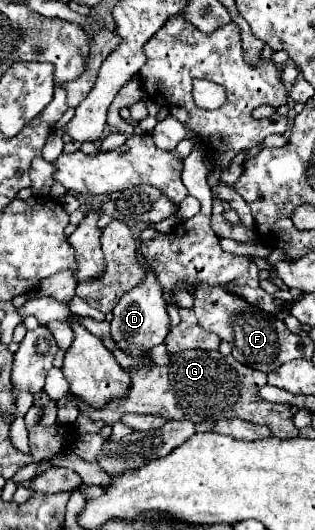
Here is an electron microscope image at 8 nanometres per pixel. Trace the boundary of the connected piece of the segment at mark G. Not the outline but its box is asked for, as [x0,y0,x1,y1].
[75,349,297,439]

